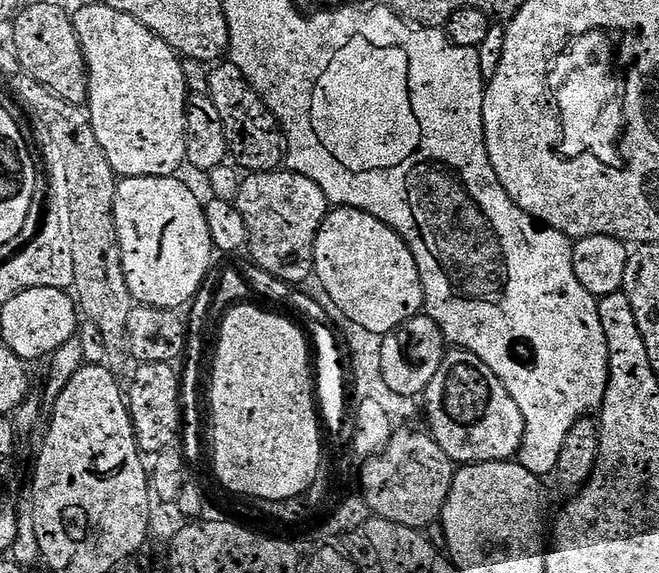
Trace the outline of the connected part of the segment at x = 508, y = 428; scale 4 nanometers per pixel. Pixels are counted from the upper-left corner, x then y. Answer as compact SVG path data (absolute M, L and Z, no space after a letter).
M505 392L489 397L483 420L452 420L446 418L440 424L426 424L428 435L446 454L453 465L461 466L490 462L493 454L497 460L512 460L518 453L525 432L521 408Z

